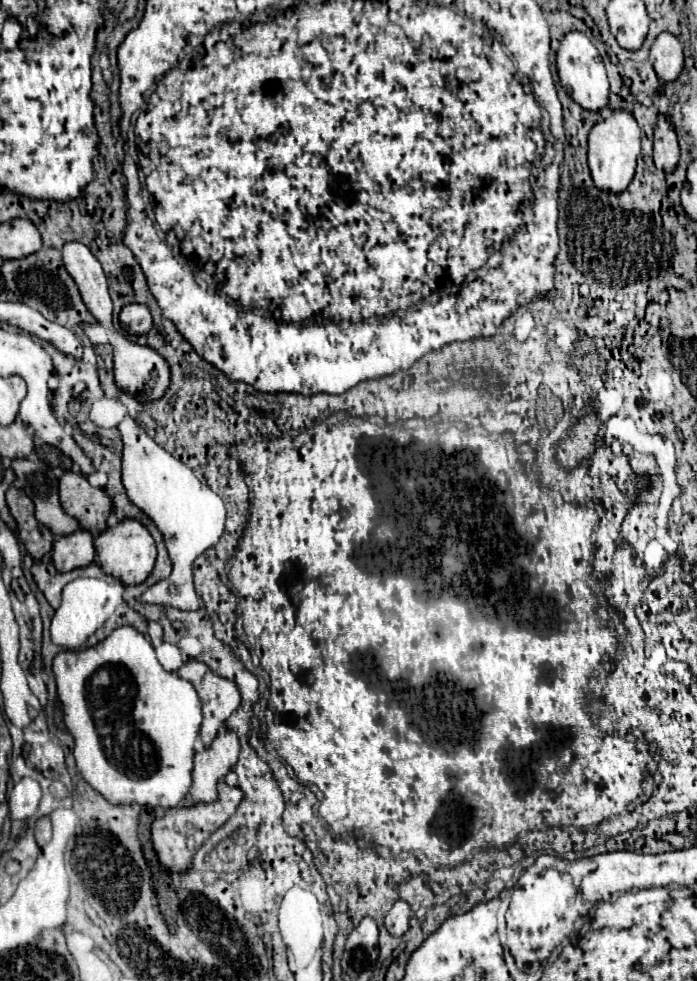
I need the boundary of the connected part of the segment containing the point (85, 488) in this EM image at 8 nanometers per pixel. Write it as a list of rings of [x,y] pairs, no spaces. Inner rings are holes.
[[[66,472],[60,478],[60,504],[64,512],[74,516],[80,526],[94,536],[104,532],[112,512],[112,500],[102,488],[90,486],[84,474]]]

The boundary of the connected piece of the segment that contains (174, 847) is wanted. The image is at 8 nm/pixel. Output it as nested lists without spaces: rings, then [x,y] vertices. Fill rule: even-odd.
[[[218,782],[218,800],[210,804],[170,808],[164,812],[164,816],[156,818],[152,822],[152,842],[154,842],[154,850],[158,854],[160,864],[166,866],[170,872],[184,872],[190,866],[196,850],[204,844],[204,840],[214,830],[218,830],[236,812],[242,798],[244,794],[240,788],[232,788],[226,782]]]

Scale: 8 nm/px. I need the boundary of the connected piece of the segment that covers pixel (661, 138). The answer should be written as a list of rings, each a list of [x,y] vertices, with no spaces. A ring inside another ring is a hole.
[[[660,114],[654,128],[654,164],[664,172],[672,172],[678,164],[680,148],[674,126],[666,114]]]

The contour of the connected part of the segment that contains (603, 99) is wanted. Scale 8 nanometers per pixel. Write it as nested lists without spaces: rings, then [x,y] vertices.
[[[572,30],[562,38],[558,54],[556,54],[556,68],[558,68],[562,88],[572,96],[574,102],[578,102],[582,108],[592,110],[592,112],[606,106],[606,102],[608,102],[606,68],[604,68],[604,62],[600,58],[600,54],[596,52],[594,44],[588,40],[586,34],[582,34],[578,30]]]

